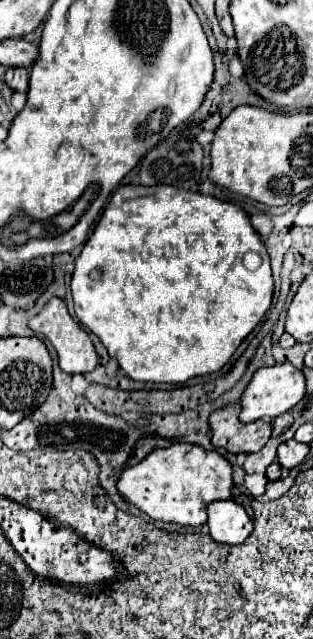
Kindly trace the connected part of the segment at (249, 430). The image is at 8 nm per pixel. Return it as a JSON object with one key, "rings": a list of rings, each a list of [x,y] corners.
{"rings":[[[227,405],[211,413],[211,443],[229,453],[257,453],[271,437],[271,425],[265,421],[241,423],[237,417],[241,405]]]}

